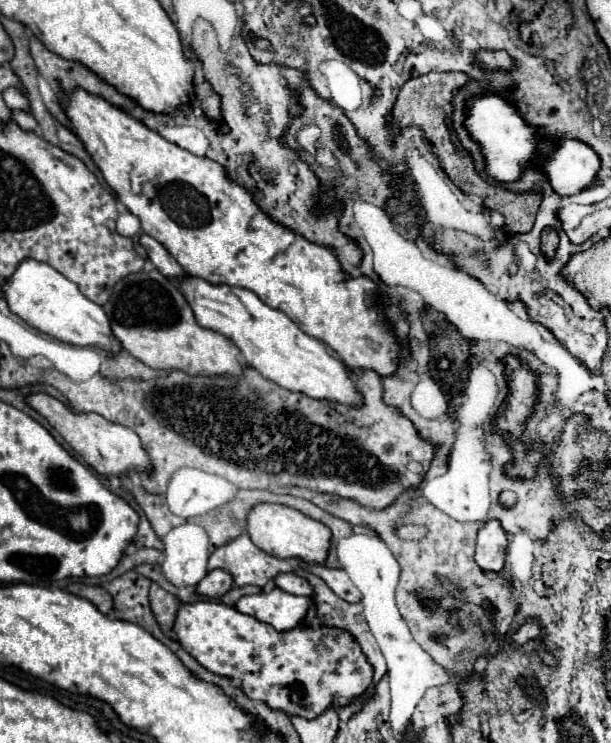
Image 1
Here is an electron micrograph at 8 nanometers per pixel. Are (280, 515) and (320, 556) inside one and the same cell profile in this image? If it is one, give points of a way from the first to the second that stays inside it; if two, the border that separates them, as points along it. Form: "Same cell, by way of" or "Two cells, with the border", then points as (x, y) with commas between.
Same cell, by way of (304, 551)

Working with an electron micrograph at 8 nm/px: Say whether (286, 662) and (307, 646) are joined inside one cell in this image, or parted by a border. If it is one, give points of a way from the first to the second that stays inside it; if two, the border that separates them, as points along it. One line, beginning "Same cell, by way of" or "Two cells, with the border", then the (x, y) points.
Same cell, by way of (291, 646)

